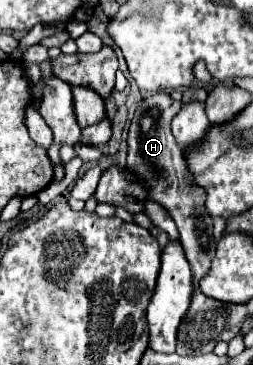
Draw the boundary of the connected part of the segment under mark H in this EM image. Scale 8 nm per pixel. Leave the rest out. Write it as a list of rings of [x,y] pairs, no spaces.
[[[154,93],[140,101],[128,129],[128,169],[150,185],[150,199],[160,203],[176,221],[180,243],[194,273],[194,287],[198,287],[198,281],[210,269],[216,243],[212,237],[212,219],[204,209],[206,193],[194,183],[190,171],[186,169],[184,155],[180,153],[178,143],[170,133],[170,121],[180,111],[180,107],[182,103],[174,101],[168,93]]]

